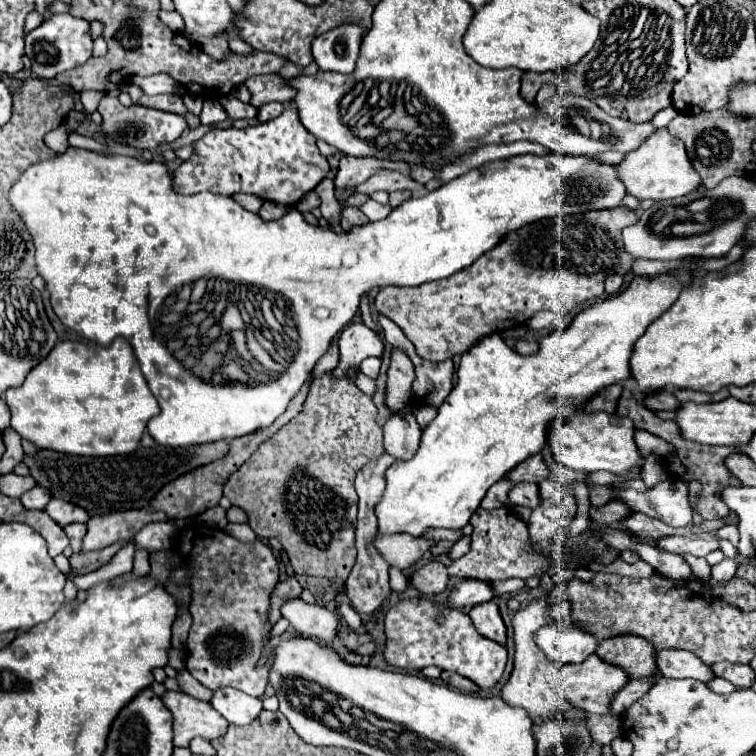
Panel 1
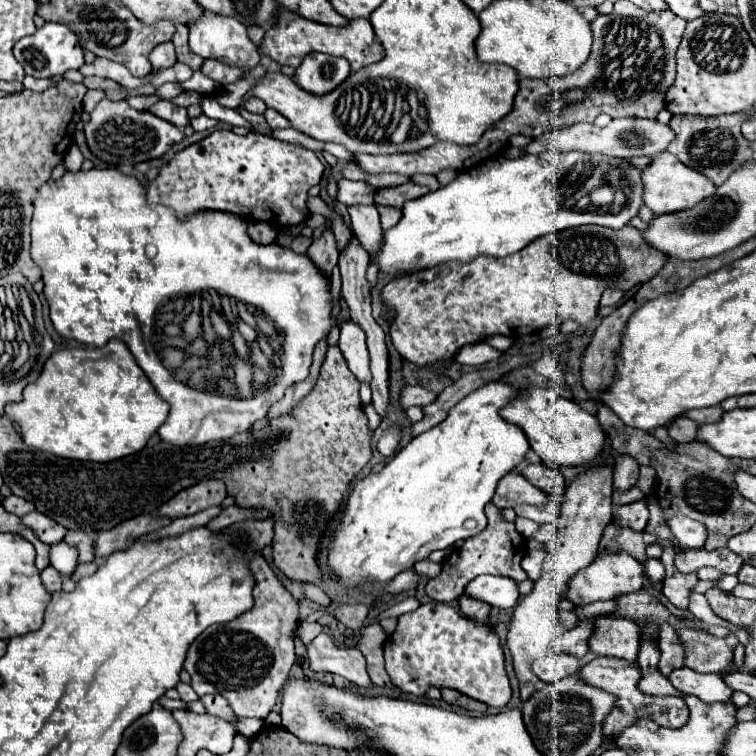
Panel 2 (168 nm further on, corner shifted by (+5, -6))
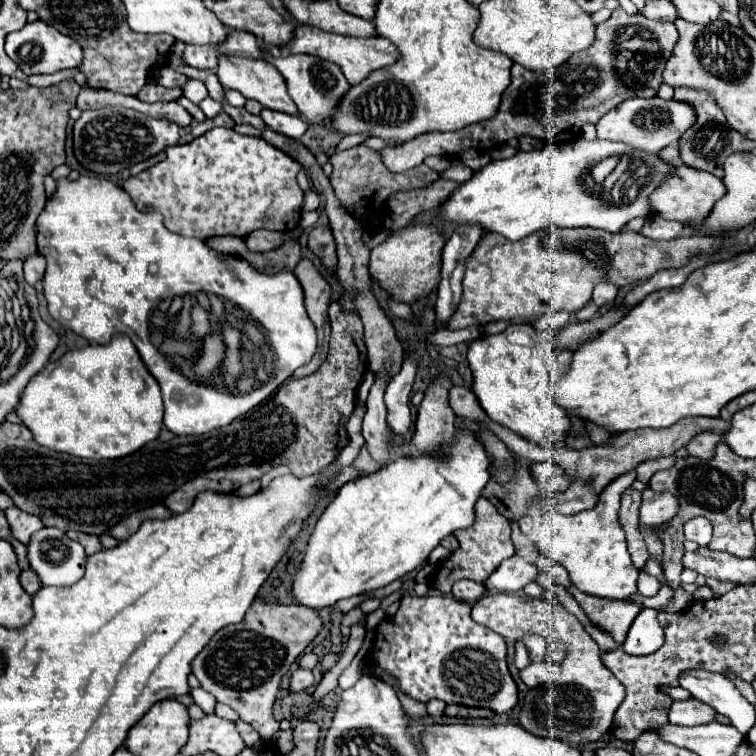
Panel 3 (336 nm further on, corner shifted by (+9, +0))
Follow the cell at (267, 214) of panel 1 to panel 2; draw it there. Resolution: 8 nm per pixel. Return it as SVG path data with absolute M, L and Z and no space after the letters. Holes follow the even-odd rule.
M249 223L247 233L255 243L261 243L261 245L273 243L275 235L277 235L277 231L273 227L269 227L269 223Z

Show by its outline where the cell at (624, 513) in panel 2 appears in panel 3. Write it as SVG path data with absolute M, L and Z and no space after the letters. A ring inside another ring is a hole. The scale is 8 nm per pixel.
M651 487L643 491L643 501L639 507L639 523L661 525L667 523L677 511L677 499L671 493L655 493Z

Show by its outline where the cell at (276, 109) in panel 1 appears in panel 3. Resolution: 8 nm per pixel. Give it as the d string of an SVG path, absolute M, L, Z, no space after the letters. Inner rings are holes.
M263 109L261 111L261 119L265 121L265 125L269 125L273 131L283 133L291 139L299 139L305 129L307 123L295 115L287 115L287 113L279 113L279 111L271 111L271 109Z

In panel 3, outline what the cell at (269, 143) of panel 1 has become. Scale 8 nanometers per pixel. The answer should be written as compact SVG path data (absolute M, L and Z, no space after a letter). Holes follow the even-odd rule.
M217 127L191 143L173 145L165 149L165 153L167 157L161 163L129 177L123 183L123 189L131 195L139 211L159 211L165 217L169 231L183 233L185 237L207 239L221 235L245 237L261 227L271 231L293 231L299 225L303 191L297 185L297 173L301 171L301 163L293 161L293 157L281 153L261 137L241 135L233 129Z

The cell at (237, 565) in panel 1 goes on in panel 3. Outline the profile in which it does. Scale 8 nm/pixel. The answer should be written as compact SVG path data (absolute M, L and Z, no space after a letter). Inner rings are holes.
M255 597L247 615L237 625L219 629L209 645L193 659L191 669L201 687L209 691L219 703L229 705L239 717L249 723L263 739L275 737L279 723L273 719L273 705L279 683L289 671L291 663L305 651L309 641L321 629L321 617L315 609L299 605L283 605L279 601L265 601Z

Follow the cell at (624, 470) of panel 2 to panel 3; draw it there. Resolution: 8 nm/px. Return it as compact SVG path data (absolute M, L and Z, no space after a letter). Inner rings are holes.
M635 471L623 473L621 477L617 477L615 481L611 481L603 493L599 495L599 501L593 509L589 511L581 511L577 515L559 515L555 511L547 511L541 517L541 525L537 523L531 533L527 535L549 559L561 563L567 573L569 573L569 581L575 589L585 591L587 595L597 595L597 597L605 597L605 599L627 599L629 595L637 593L637 569L631 561L631 555L627 551L627 543L625 543L625 533L617 521L617 511L619 511L619 499L621 493L635 481Z

